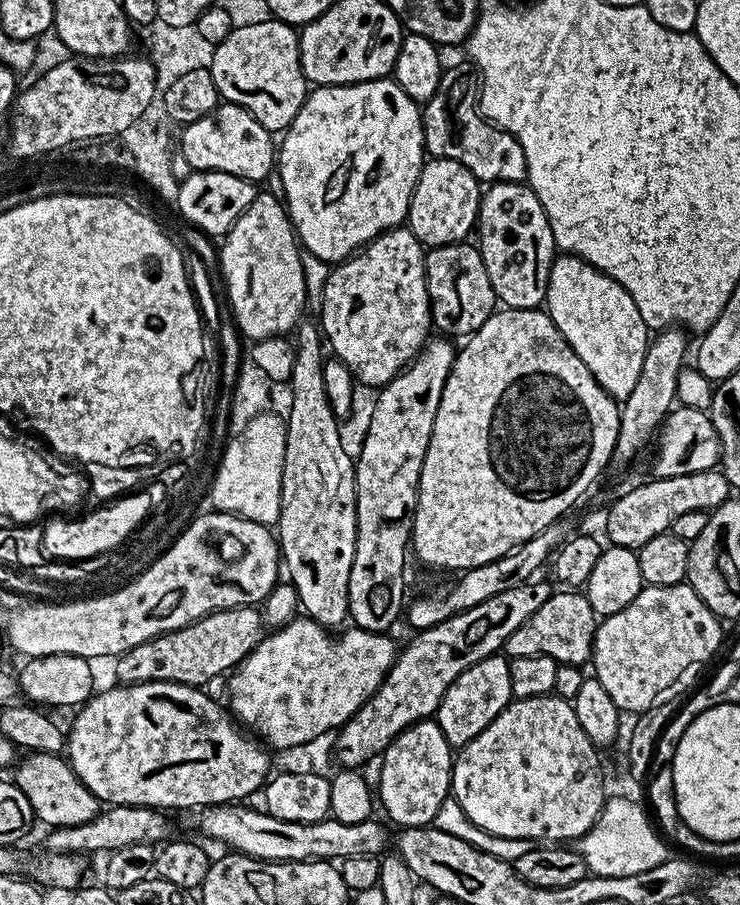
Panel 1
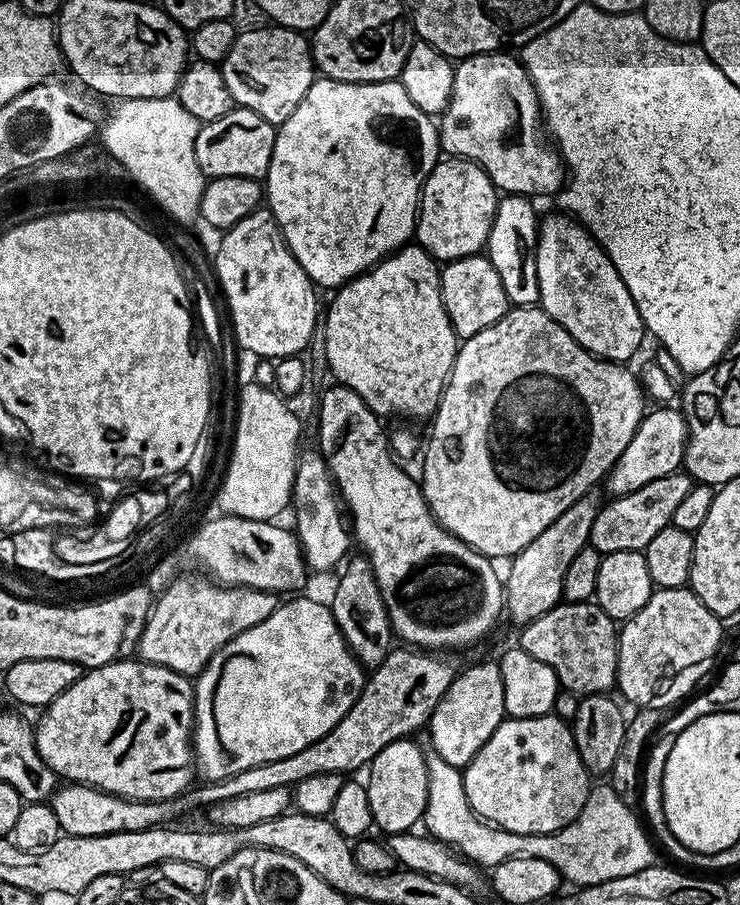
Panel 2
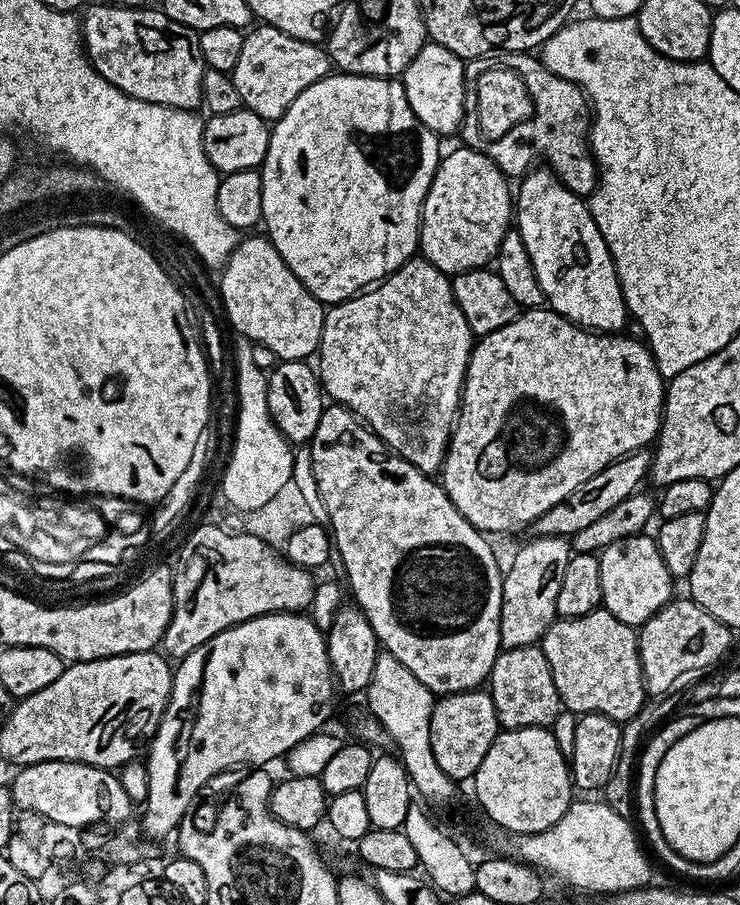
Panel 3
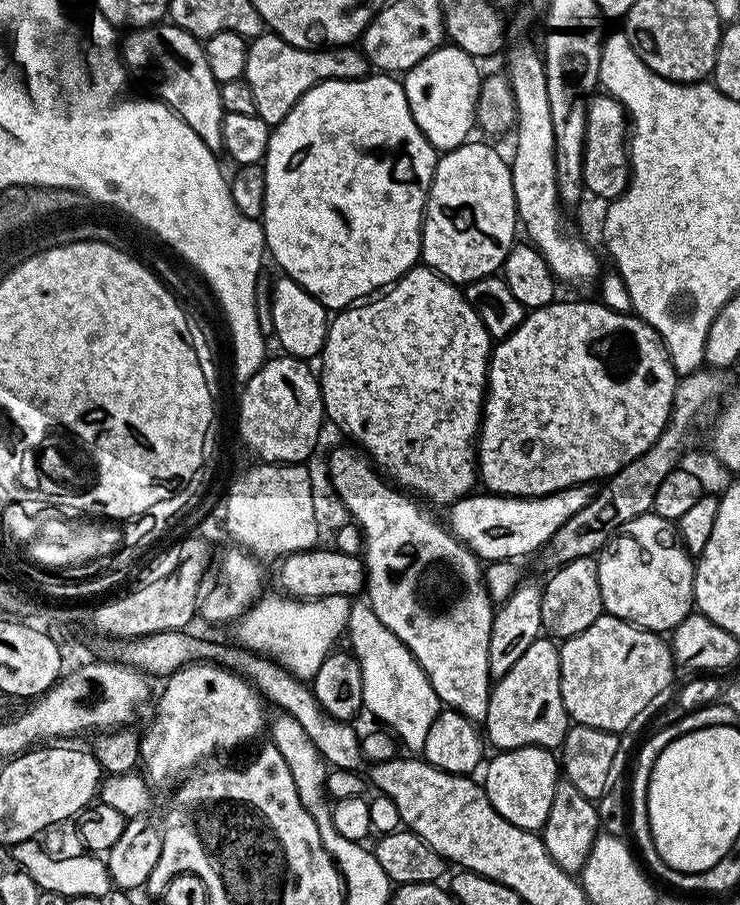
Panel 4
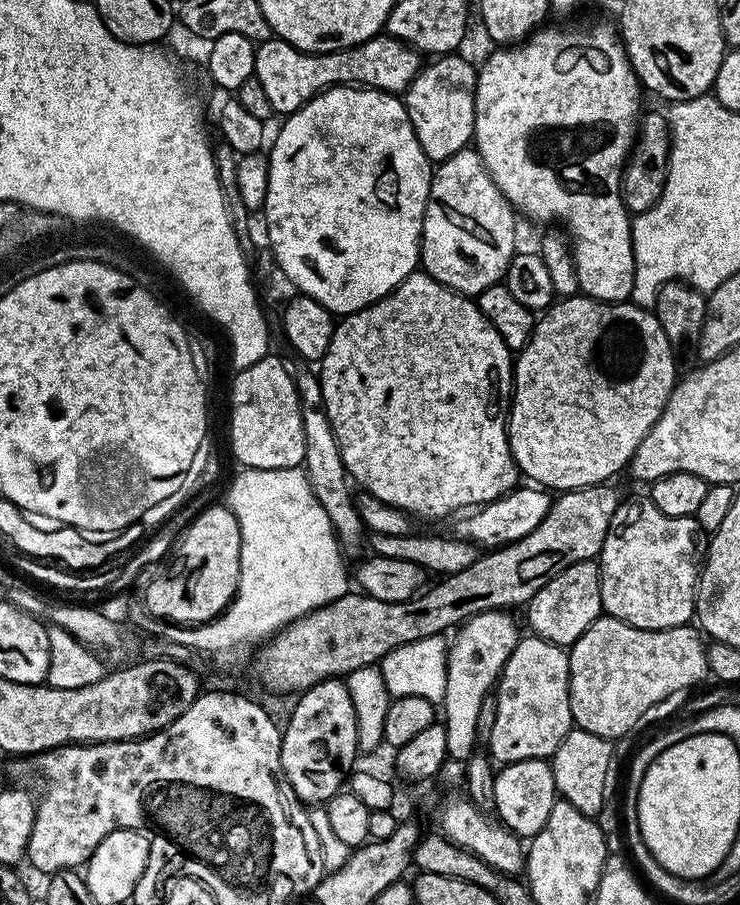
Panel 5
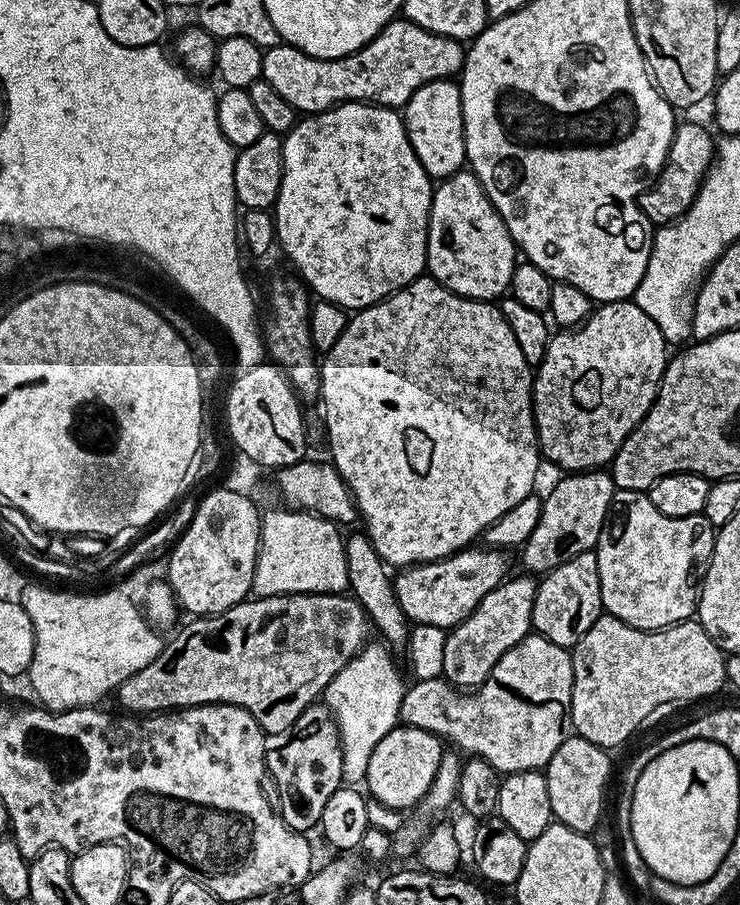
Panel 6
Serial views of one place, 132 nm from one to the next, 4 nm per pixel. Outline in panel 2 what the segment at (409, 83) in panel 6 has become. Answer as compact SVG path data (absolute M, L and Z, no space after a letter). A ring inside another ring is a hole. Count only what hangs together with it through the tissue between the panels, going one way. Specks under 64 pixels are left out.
M279 26L268 27L272 28L241 31L230 54L226 54L226 58L222 61L222 71L226 78L226 86L230 86L232 99L239 107L254 110L254 114L266 118L266 122L279 126L286 122L286 118L290 118L290 114L294 114L294 110L298 110L298 102L306 98L306 90L310 90L314 79L314 65L310 40L303 31Z

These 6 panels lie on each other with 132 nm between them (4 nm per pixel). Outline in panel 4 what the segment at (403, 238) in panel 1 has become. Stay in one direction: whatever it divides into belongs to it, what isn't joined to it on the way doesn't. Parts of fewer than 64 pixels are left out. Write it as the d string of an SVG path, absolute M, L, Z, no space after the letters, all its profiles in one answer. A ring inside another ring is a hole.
M427 266L411 268L401 280L396 281L383 294L377 295L367 302L360 302L353 307L337 311L331 317L328 325L328 337L324 343L322 359L319 361L319 363L321 362L320 368L318 367L320 392L324 396L324 411L327 419L331 423L333 420L346 435L353 436L357 440L355 443L363 449L368 459L389 481L395 482L401 489L407 490L417 497L425 496L428 500L437 500L441 506L447 506L453 500L469 495L475 489L472 487L478 484L478 437L486 399L488 361L493 347L493 337L488 335L486 326L482 326L482 318L478 318L478 314L474 314L474 306L470 306L470 302L466 302L463 291L457 285L453 284L451 280L439 276Z

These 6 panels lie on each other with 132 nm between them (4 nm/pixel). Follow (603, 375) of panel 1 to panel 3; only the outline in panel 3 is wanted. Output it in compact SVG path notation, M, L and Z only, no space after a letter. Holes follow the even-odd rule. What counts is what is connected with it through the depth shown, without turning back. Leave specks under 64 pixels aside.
M544 166L529 171L519 184L520 189L514 192L514 228L526 246L526 254L530 254L547 307L590 332L619 333L620 327L629 323L630 313L624 305L612 255L585 197L571 192Z

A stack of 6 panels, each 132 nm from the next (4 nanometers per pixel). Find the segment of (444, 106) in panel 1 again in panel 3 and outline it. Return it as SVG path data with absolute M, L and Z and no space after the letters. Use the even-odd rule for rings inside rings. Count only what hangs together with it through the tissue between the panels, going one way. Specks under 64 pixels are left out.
M506 52L467 61L464 122L459 135L464 136L467 147L486 154L509 178L523 177L541 156L545 160L541 161L571 192L591 197L598 183L598 169L590 143L590 101L579 84L555 76L532 56L528 52ZM512 100L528 105L508 128Z

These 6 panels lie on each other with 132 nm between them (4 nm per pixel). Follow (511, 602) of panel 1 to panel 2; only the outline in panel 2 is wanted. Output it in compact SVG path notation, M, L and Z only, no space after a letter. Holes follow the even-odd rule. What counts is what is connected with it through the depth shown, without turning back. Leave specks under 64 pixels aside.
M400 646L389 652L388 657L377 668L371 669L365 679L364 689L360 697L350 706L350 710L318 742L306 746L306 750L298 750L298 754L290 754L290 758L278 758L278 762L266 762L262 766L250 766L250 770L242 770L242 774L234 774L225 780L204 782L188 789L188 804L194 810L203 806L221 803L226 799L239 795L253 794L274 787L291 789L302 778L314 775L328 775L331 772L352 774L355 768L363 769L390 742L411 737L427 725L434 714L438 702L442 702L442 694L456 677L458 668L447 660L444 654L429 654L424 650L409 650Z

